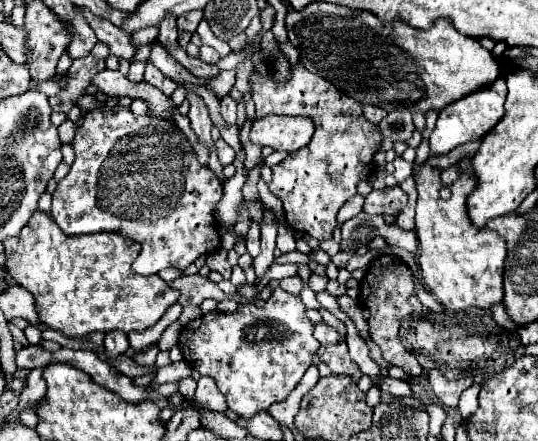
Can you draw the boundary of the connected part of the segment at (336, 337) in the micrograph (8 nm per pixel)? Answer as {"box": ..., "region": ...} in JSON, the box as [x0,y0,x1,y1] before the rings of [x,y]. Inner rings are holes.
{"box":[314,324,362,380],"region":[[[316,324],[314,336],[322,344],[318,348],[318,354],[320,354],[322,362],[326,362],[332,368],[334,374],[346,374],[346,376],[352,376],[354,380],[360,378],[362,372],[356,366],[356,362],[348,356],[348,348],[346,348],[346,342],[344,342],[342,334],[338,334],[328,324]]]}

